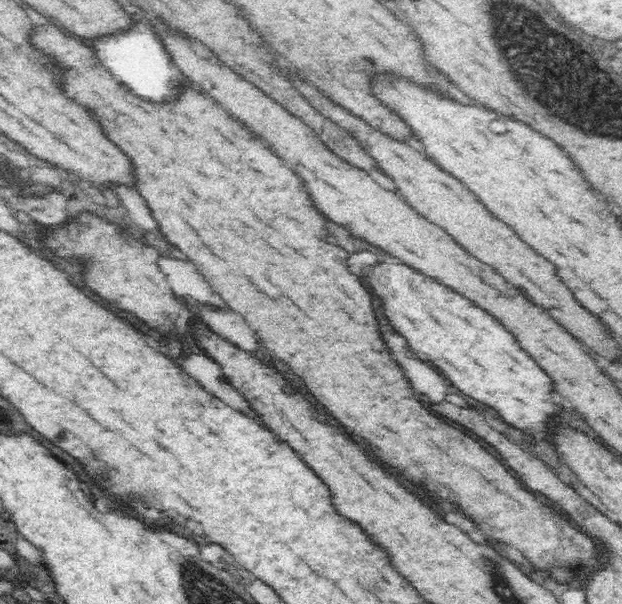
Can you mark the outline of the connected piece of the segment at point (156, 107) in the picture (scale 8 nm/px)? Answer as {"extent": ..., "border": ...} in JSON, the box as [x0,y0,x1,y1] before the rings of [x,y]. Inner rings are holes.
{"extent":[30,22,596,582],"border":[[[50,22],[32,26],[30,46],[48,56],[54,66],[60,64],[60,70],[64,68],[56,80],[60,92],[72,102],[88,108],[110,142],[130,158],[136,190],[142,194],[152,218],[158,222],[158,230],[204,272],[204,280],[222,296],[230,310],[238,312],[248,322],[264,346],[288,366],[294,366],[294,374],[306,382],[308,390],[334,418],[378,444],[386,462],[404,466],[410,478],[424,480],[424,486],[428,488],[436,486],[440,496],[460,504],[462,510],[480,520],[492,538],[516,546],[516,550],[520,550],[524,558],[536,562],[536,566],[550,566],[558,582],[570,582],[574,566],[592,562],[596,556],[594,544],[584,534],[576,532],[548,506],[540,504],[530,492],[522,490],[522,484],[512,478],[494,456],[482,450],[474,438],[456,428],[452,430],[452,426],[444,424],[414,398],[412,388],[378,338],[378,326],[370,312],[370,294],[360,280],[346,270],[346,252],[322,244],[320,236],[324,234],[324,224],[320,214],[312,208],[312,202],[308,202],[302,182],[280,158],[256,140],[248,128],[232,120],[226,110],[192,88],[182,87],[172,102],[148,102],[134,96],[104,70],[92,46],[68,36]]]}

